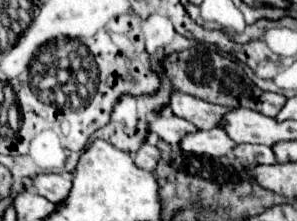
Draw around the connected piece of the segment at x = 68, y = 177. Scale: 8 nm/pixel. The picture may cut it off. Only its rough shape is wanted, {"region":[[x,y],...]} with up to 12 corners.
{"region":[[72,173],[38,175],[34,185],[56,205],[68,199]]}

